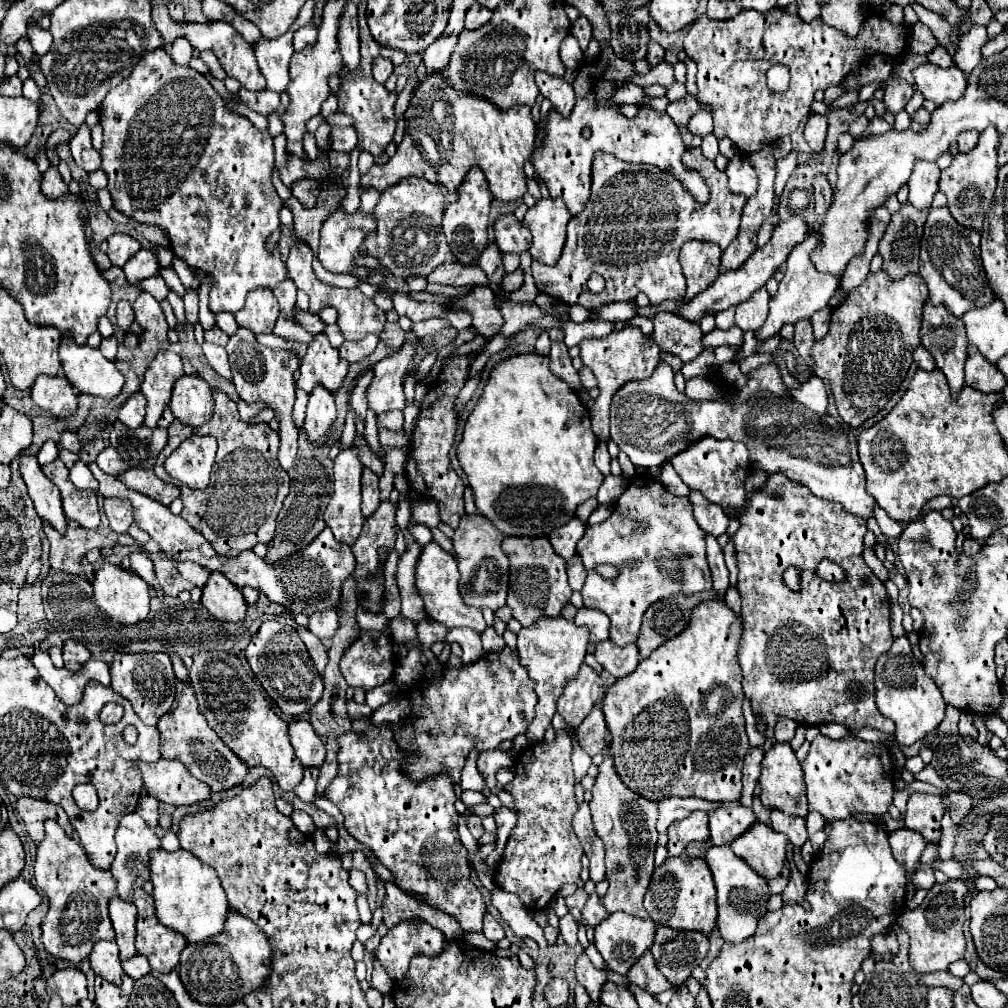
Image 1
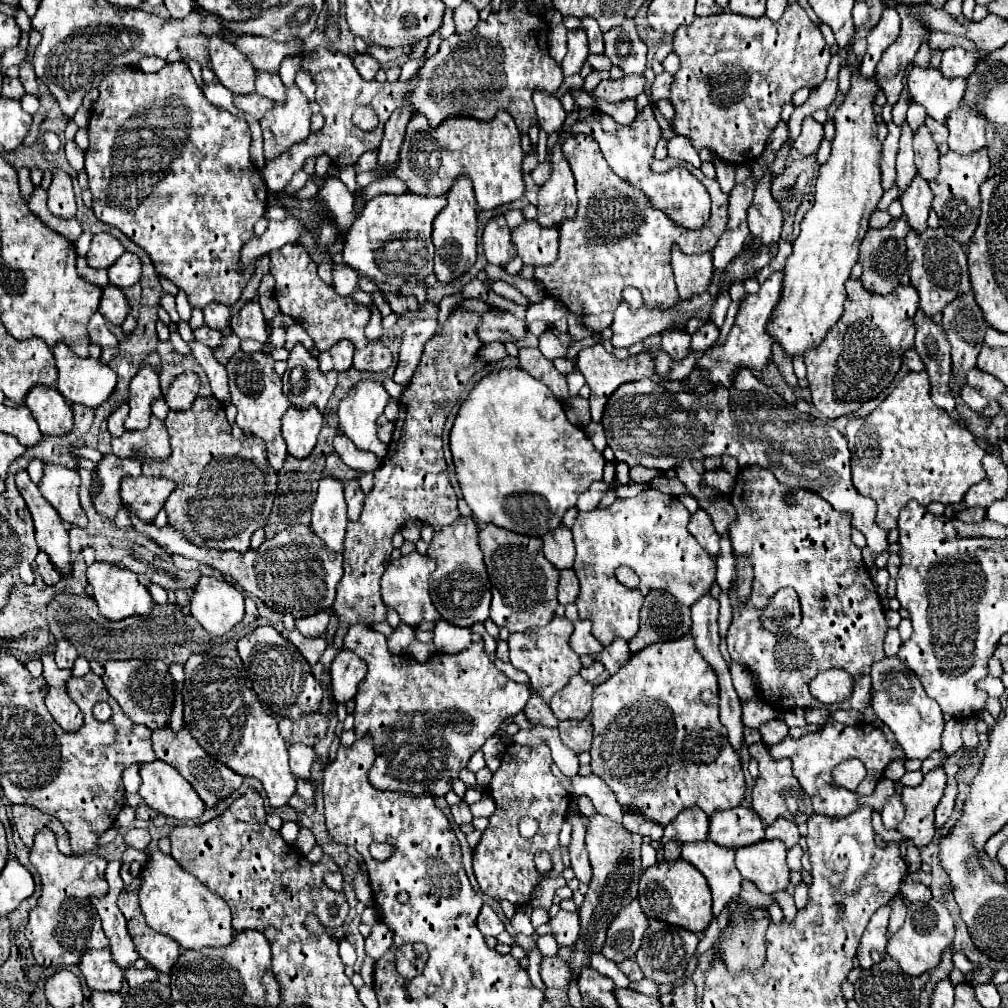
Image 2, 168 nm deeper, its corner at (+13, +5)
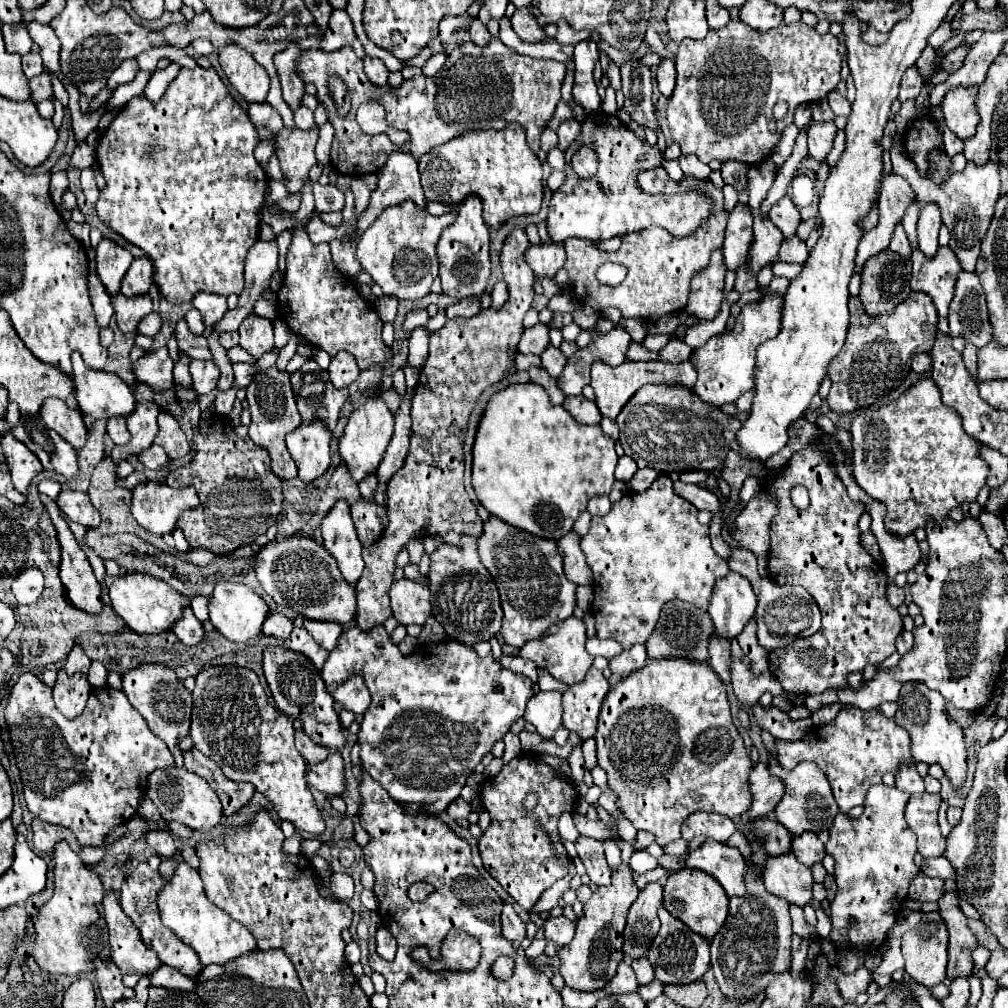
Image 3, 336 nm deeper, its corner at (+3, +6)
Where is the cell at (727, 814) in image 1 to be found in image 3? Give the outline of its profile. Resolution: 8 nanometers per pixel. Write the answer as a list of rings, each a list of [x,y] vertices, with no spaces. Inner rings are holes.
[[[766,818],[766,822],[758,822],[758,830],[762,830],[762,844],[770,856],[782,856],[790,852],[792,834],[780,822]]]

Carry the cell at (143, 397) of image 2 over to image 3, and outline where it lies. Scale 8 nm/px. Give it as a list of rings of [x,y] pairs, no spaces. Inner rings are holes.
[[[136,384],[136,406],[134,412],[126,418],[126,426],[130,432],[130,442],[126,446],[114,446],[112,448],[112,460],[114,464],[128,460],[130,456],[138,456],[142,450],[146,450],[156,434],[158,434],[158,424],[156,424],[156,416],[160,412],[160,408],[154,404],[152,400],[152,388],[146,384]]]

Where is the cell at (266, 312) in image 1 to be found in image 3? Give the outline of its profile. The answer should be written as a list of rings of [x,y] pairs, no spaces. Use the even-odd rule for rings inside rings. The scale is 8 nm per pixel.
[[[250,314],[246,322],[238,328],[240,332],[240,346],[258,360],[264,352],[270,352],[274,346],[274,326],[270,320]]]

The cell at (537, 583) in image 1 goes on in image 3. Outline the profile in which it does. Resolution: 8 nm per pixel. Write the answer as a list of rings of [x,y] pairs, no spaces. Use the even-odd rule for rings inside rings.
[[[490,516],[478,538],[478,554],[500,592],[504,610],[500,634],[506,644],[520,648],[528,640],[544,634],[554,622],[572,616],[576,608],[576,584],[564,576],[562,556],[558,554],[554,540],[532,536],[496,516]]]

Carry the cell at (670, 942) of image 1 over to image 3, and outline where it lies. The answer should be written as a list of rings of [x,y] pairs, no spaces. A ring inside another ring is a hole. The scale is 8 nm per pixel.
[[[660,906],[658,916],[662,922],[662,928],[656,934],[656,938],[648,950],[648,960],[650,960],[652,968],[656,970],[656,978],[662,984],[690,984],[690,982],[700,980],[710,968],[708,940],[694,934],[692,930],[688,930],[688,926],[684,922],[680,922],[678,918],[674,918],[664,906]]]

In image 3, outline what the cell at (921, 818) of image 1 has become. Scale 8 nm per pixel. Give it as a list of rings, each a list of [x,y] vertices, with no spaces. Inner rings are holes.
[[[912,794],[906,806],[906,822],[918,836],[918,852],[928,856],[942,856],[946,850],[946,838],[940,834],[938,808],[940,794]]]

